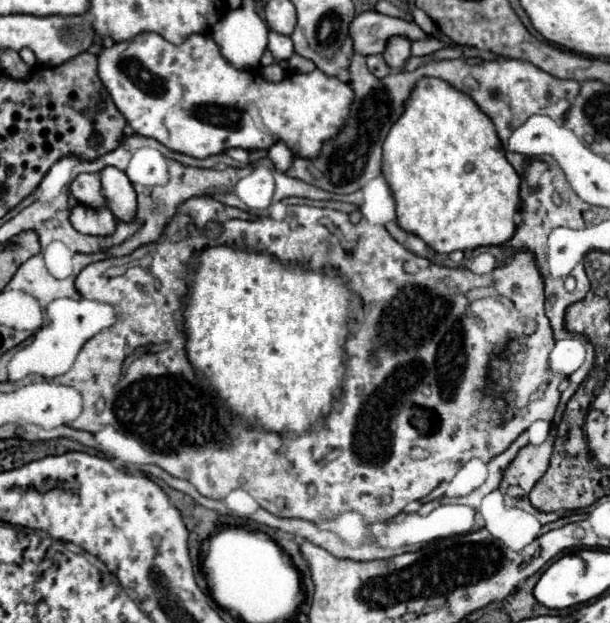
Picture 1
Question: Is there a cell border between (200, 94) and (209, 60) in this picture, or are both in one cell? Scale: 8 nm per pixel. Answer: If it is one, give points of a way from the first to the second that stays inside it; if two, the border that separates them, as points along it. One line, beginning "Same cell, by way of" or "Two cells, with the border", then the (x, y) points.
Same cell, by way of (201, 70)

